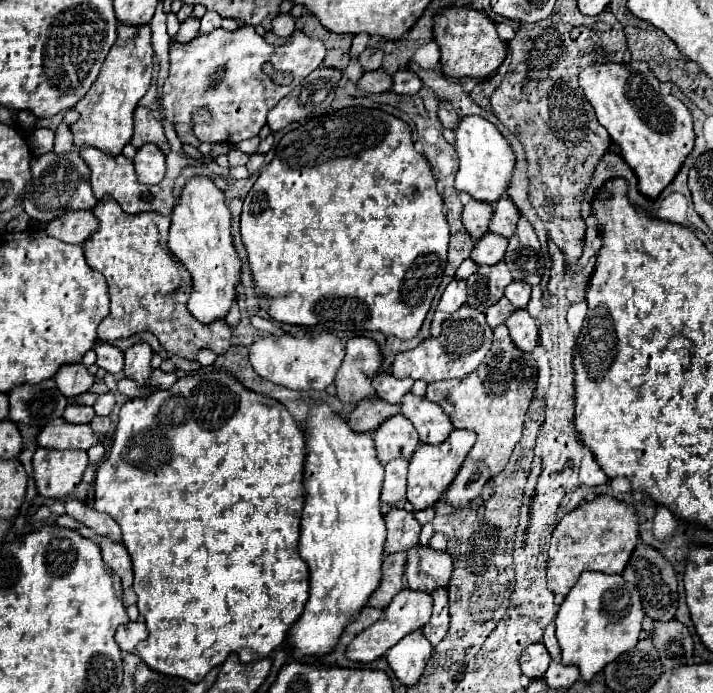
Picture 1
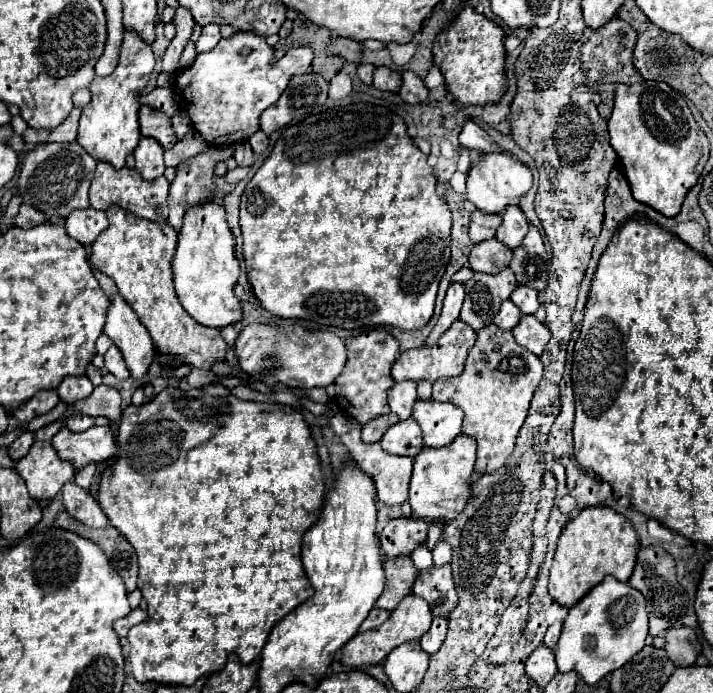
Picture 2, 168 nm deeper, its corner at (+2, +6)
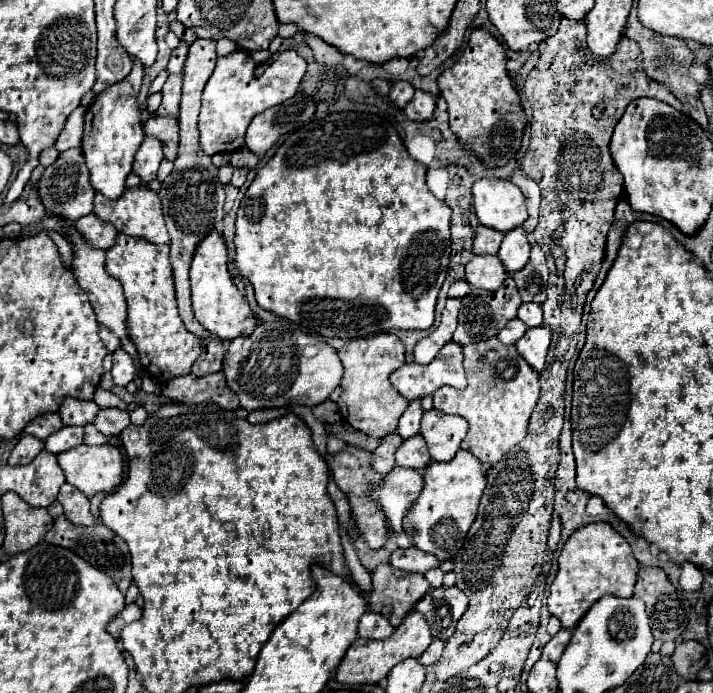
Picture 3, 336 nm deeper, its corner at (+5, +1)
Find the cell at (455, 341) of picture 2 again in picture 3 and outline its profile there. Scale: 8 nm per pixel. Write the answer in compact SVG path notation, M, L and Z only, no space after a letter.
M449 341L429 365L405 363L401 369L393 371L391 383L407 401L433 395L443 385L465 389L467 379L463 371L461 351L461 345Z

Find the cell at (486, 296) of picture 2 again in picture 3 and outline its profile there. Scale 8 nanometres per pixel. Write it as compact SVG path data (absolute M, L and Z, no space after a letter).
M507 277L503 287L499 287L497 291L475 291L475 293L463 297L461 303L463 303L463 307L461 307L461 315L459 315L459 327L453 335L453 341L459 345L469 345L469 343L477 343L481 339L495 337L511 319L517 317L517 309L523 301L515 287L515 281L511 277Z

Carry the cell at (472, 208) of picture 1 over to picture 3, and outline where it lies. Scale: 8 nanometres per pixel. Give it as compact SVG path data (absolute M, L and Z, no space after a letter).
M481 225L475 233L473 253L475 255L497 255L501 241L503 241L503 235L499 231L493 231L493 229Z

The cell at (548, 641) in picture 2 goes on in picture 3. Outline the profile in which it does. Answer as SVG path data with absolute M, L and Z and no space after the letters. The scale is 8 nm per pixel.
M561 629L561 631L559 631L559 633L545 645L543 655L545 655L549 661L557 663L557 661L561 659L561 655L563 655L563 651L565 651L565 647L567 647L571 635L573 635L571 629Z

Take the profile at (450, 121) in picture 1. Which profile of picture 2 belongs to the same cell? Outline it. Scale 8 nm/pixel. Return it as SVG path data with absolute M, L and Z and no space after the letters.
M464 120L458 140L460 140L462 146L476 148L476 150L484 150L484 152L494 152L496 148L502 150L502 148L500 148L478 124L474 124L472 120Z

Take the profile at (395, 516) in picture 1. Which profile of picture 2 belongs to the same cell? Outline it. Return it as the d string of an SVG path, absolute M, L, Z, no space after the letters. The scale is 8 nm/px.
M398 516L392 518L380 534L380 546L386 556L408 556L418 544L426 540L428 524L424 518Z

